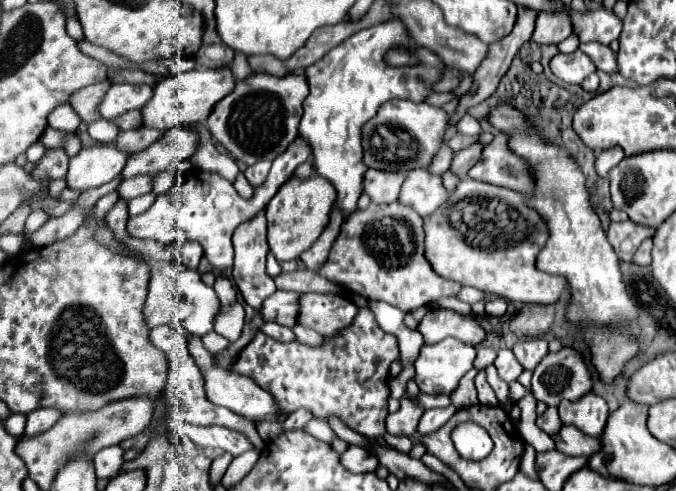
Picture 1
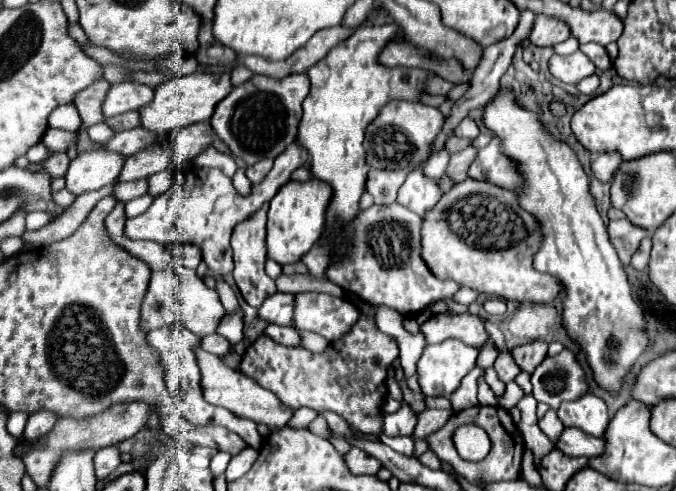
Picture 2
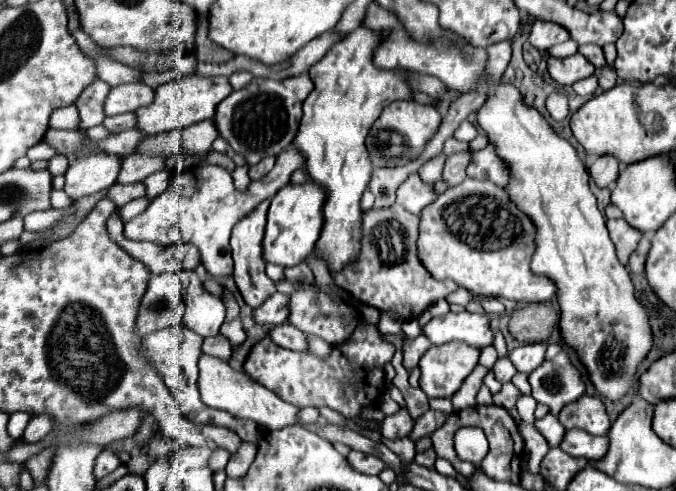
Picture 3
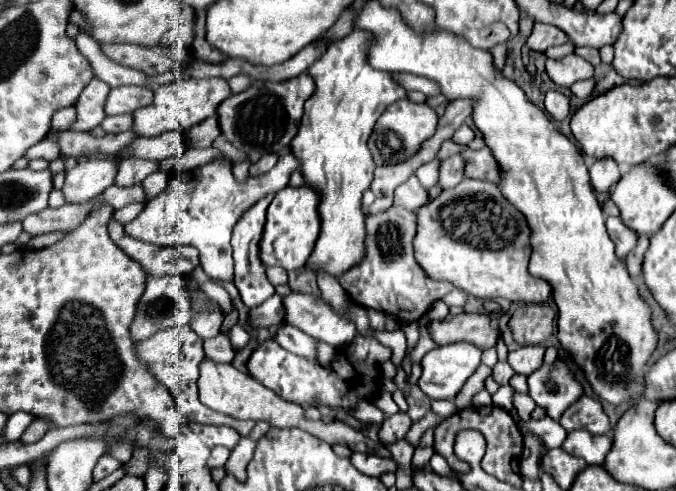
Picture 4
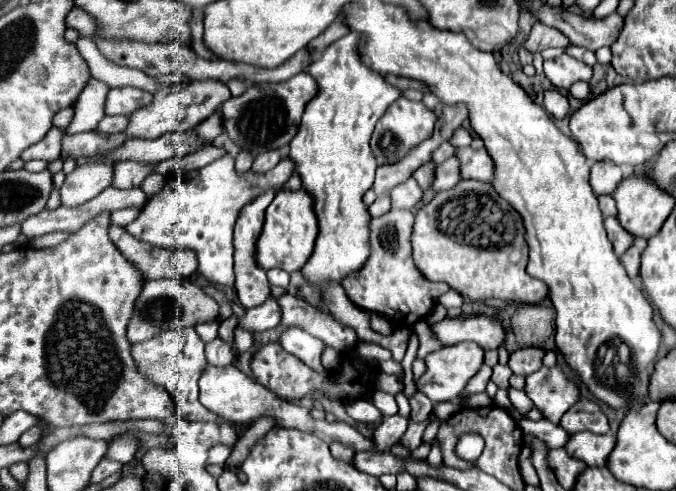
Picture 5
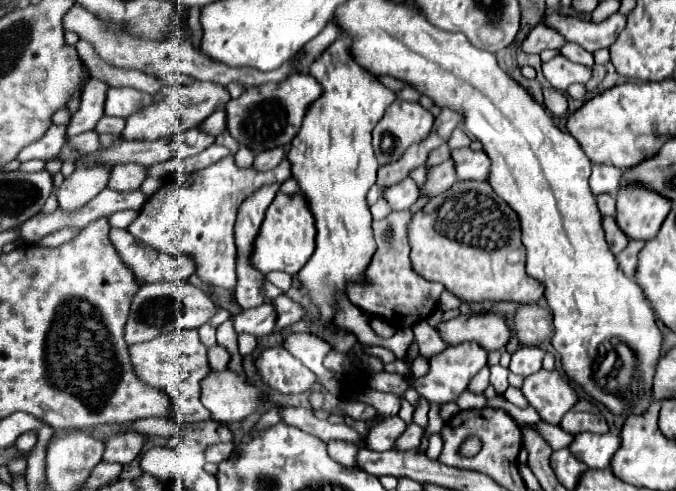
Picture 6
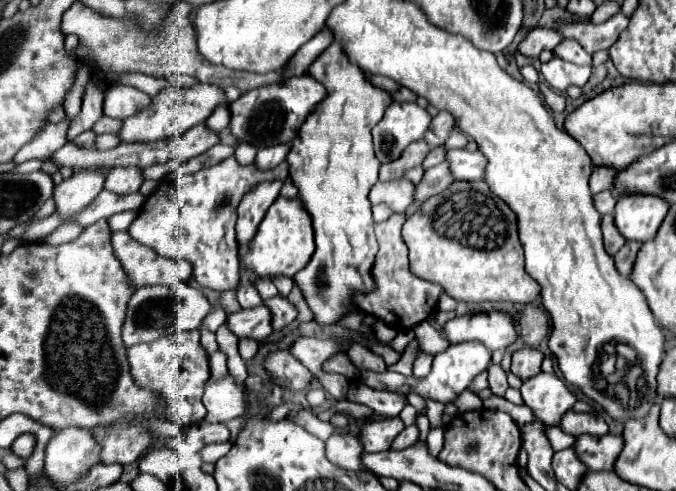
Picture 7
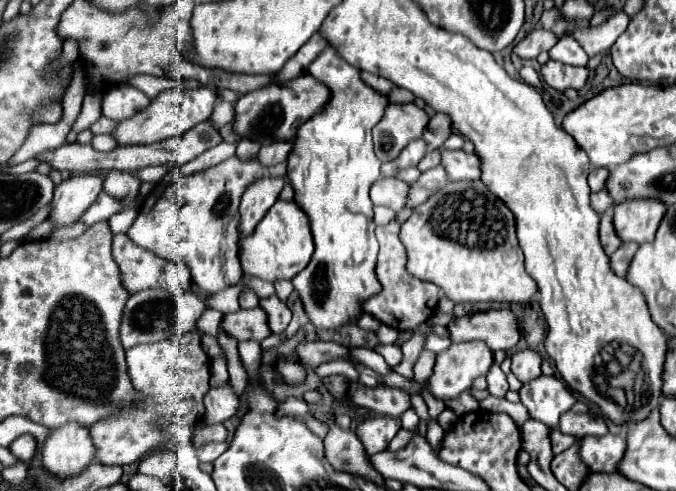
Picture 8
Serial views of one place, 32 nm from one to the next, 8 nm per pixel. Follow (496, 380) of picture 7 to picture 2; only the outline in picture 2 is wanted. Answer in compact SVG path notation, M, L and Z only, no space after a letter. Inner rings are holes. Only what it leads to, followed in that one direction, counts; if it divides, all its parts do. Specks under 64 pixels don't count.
M502 350L494 362L494 368L498 372L498 378L502 382L512 382L518 374L520 374L520 368L516 368L516 362L512 360L512 354L510 350Z

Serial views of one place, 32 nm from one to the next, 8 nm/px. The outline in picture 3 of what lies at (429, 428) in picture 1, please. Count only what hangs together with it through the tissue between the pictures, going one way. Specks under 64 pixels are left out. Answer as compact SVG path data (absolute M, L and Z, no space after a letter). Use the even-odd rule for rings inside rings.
M432 410L424 412L424 414L416 420L414 430L410 432L410 438L412 438L412 440L418 440L418 438L422 438L422 436L426 436L426 434L432 434L436 428L440 428L440 426L444 424L444 420L446 420L444 412L432 412Z

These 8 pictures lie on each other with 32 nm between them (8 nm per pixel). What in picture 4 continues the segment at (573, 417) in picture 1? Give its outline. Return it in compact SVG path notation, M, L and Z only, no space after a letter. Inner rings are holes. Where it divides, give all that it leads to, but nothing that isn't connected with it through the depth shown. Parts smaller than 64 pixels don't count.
M582 396L576 404L566 408L560 416L560 424L570 430L588 430L592 434L610 434L608 416L598 398Z

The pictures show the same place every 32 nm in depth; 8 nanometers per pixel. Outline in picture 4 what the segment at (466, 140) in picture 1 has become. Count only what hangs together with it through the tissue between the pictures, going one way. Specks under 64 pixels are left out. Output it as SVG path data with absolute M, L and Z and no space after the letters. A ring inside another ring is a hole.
M446 140L446 142L442 144L440 152L438 152L438 158L440 158L440 160L446 160L448 156L462 152L462 148L464 148L464 146L462 146L462 144L456 144L454 140Z

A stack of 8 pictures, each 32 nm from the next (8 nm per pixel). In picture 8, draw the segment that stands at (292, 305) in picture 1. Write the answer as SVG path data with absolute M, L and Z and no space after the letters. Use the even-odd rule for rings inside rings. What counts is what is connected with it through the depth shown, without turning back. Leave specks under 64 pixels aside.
M264 308L238 310L234 314L226 314L222 320L222 328L234 336L236 340L256 340L262 342L272 334L268 328L268 316L264 316Z

